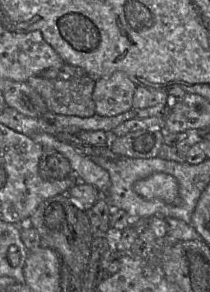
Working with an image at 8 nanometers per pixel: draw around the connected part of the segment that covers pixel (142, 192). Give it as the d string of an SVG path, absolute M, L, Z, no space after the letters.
M154 173L134 183L134 191L146 200L158 199L167 204L174 204L179 197L177 180L165 173Z

